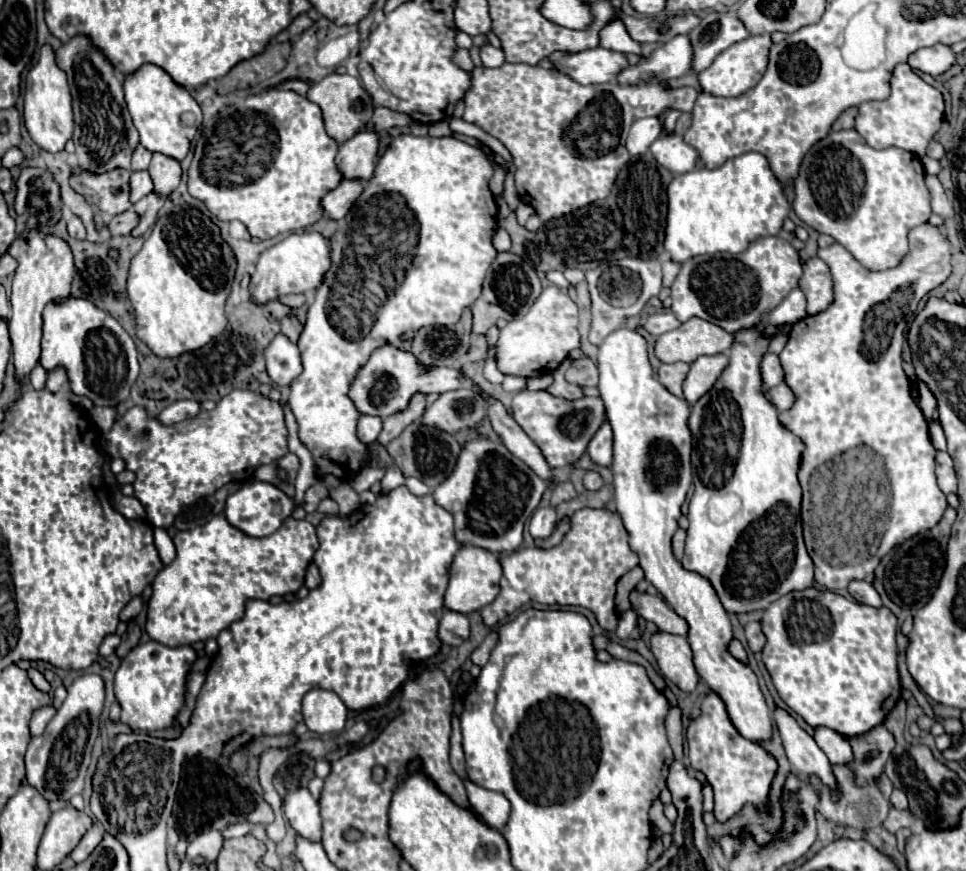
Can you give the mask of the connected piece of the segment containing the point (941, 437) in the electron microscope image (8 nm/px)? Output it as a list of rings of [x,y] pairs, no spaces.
[[[929,420],[929,434],[931,434],[931,442],[937,450],[947,450],[947,438],[943,432],[943,426],[939,420]]]

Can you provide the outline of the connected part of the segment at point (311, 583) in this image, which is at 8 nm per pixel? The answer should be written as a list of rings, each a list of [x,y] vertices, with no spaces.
[[[311,562],[307,566],[307,572],[305,572],[305,586],[311,590],[311,588],[317,588],[321,582],[321,576],[319,576],[319,568],[315,566],[315,562]]]

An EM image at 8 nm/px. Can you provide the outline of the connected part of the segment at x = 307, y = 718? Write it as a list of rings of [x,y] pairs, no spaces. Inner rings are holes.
[[[323,688],[309,690],[303,696],[303,722],[311,732],[331,734],[341,732],[347,720],[347,708],[341,698]]]

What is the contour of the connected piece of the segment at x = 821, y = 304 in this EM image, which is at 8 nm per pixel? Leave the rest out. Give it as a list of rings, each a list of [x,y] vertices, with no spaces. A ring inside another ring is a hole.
[[[815,256],[803,262],[799,288],[807,298],[807,314],[819,314],[833,302],[833,280],[821,258]]]

